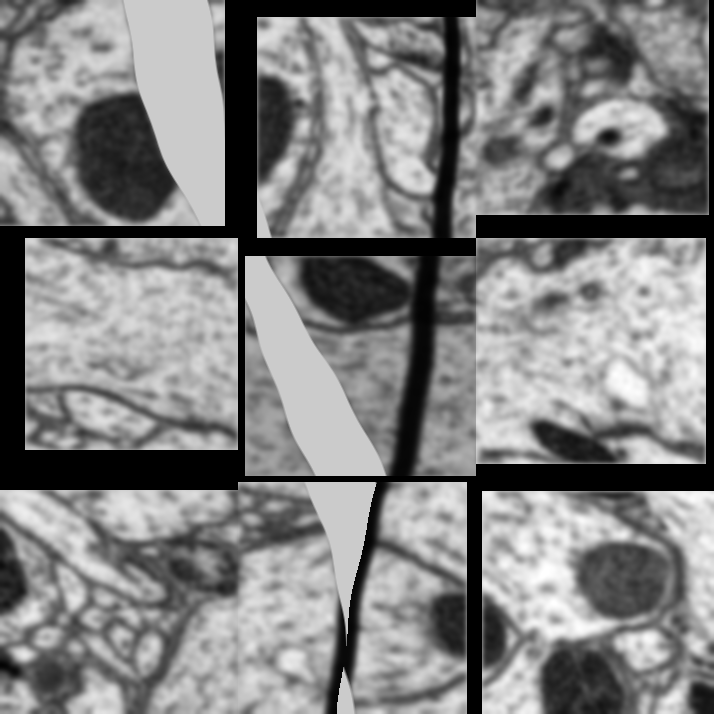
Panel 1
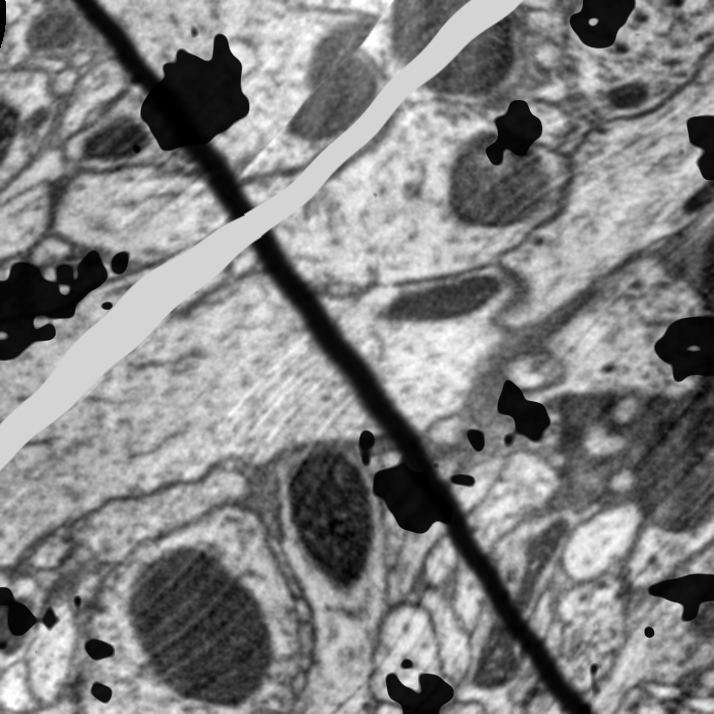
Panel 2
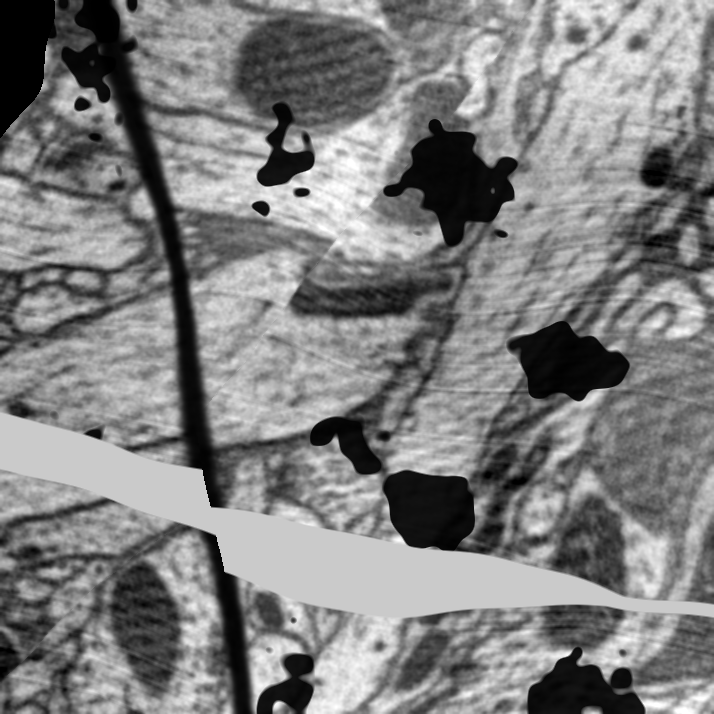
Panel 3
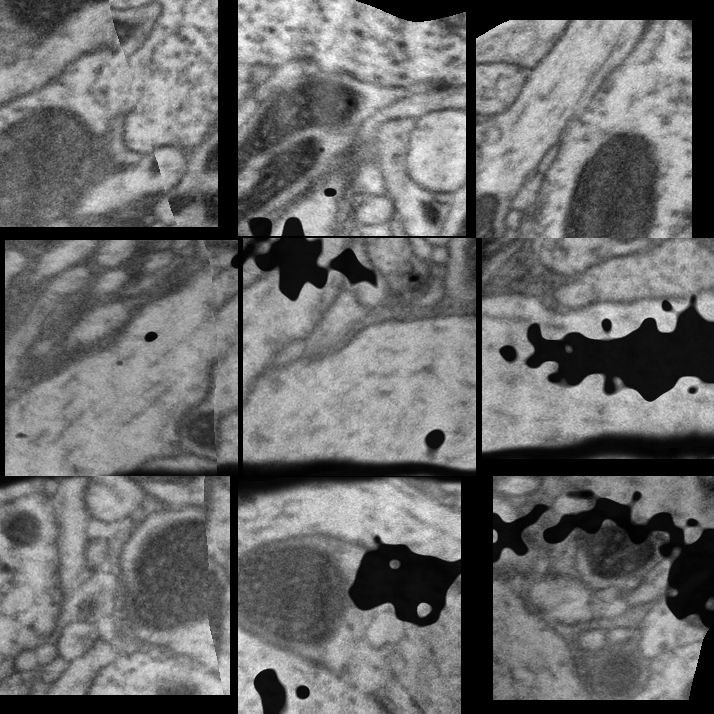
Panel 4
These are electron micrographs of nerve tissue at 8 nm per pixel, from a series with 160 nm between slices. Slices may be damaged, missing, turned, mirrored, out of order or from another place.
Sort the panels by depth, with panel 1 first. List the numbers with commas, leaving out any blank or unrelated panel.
1, 2, 4, 3

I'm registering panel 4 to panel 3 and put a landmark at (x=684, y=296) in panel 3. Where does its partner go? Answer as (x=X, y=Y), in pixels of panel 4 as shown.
(x=26, y=289)

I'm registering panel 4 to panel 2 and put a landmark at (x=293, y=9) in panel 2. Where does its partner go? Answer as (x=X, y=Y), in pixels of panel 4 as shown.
(x=312, y=660)

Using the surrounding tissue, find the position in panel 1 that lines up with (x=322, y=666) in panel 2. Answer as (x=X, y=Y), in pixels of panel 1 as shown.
(x=324, y=122)

